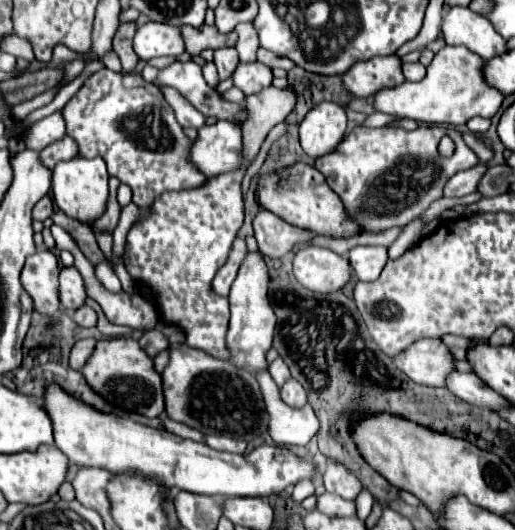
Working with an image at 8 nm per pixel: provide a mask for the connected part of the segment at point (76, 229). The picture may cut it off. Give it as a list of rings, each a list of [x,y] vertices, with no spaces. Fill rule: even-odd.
[[[61,210],[53,212],[51,220],[53,220],[55,224],[59,224],[61,228],[65,228],[65,230],[75,238],[75,242],[79,244],[79,248],[81,248],[81,252],[87,256],[87,260],[91,260],[93,264],[97,264],[97,262],[101,262],[101,260],[105,258],[103,252],[101,252],[101,248],[97,246],[93,228],[91,228],[89,224],[83,224],[83,222],[79,222],[79,220],[73,220],[73,218],[67,218],[65,212],[61,212]]]

